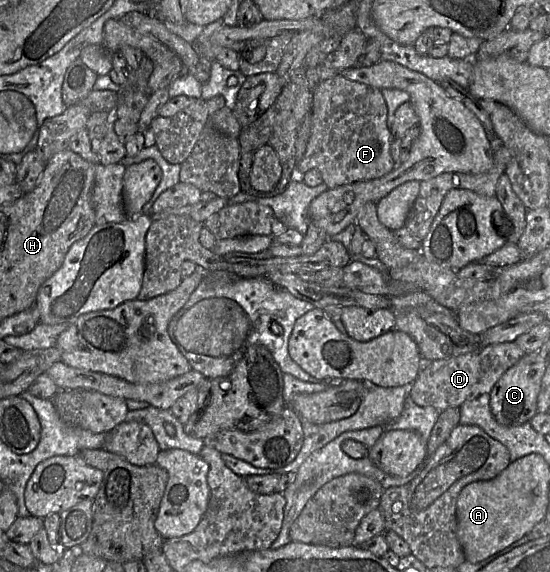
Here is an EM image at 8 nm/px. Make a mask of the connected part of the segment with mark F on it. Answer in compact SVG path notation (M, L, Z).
M341 71L321 81L313 98L311 135L305 154L296 166L301 173L318 169L328 188L334 188L377 179L397 167L391 155L388 106L381 89L350 80Z

